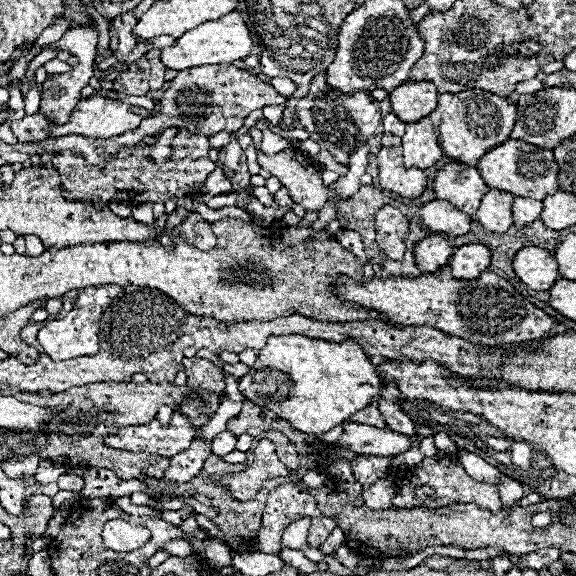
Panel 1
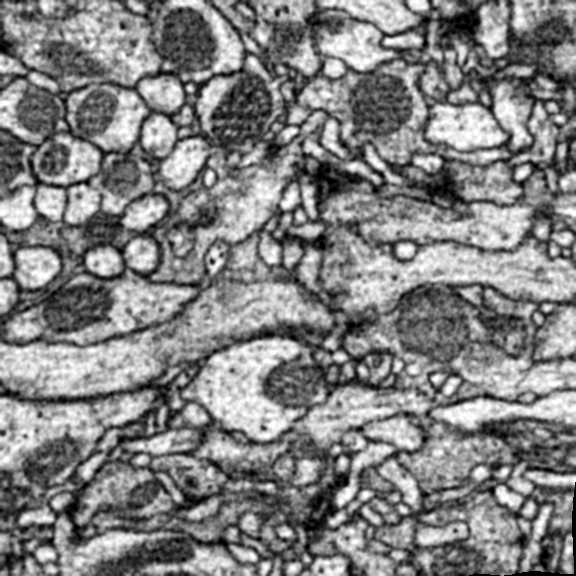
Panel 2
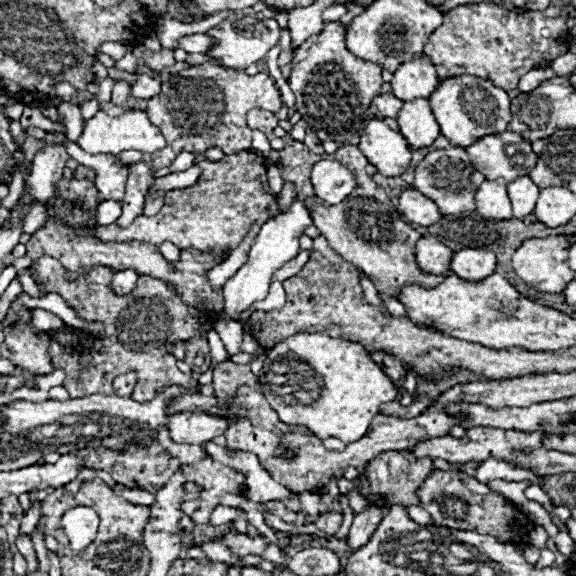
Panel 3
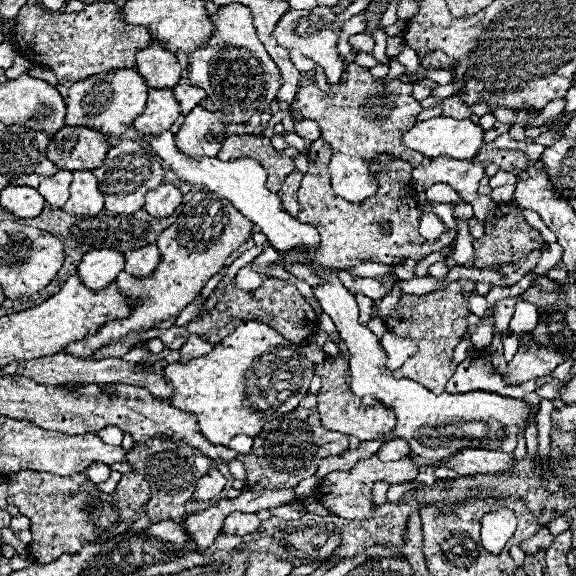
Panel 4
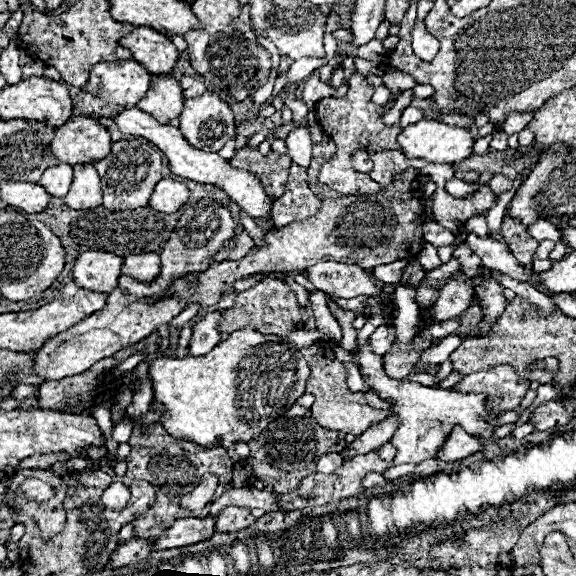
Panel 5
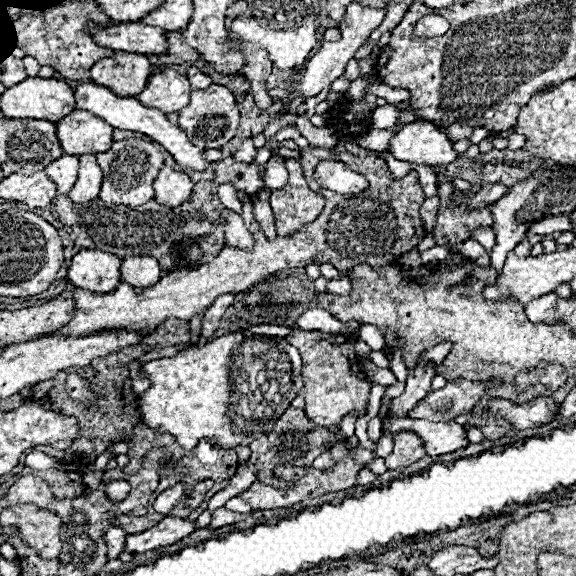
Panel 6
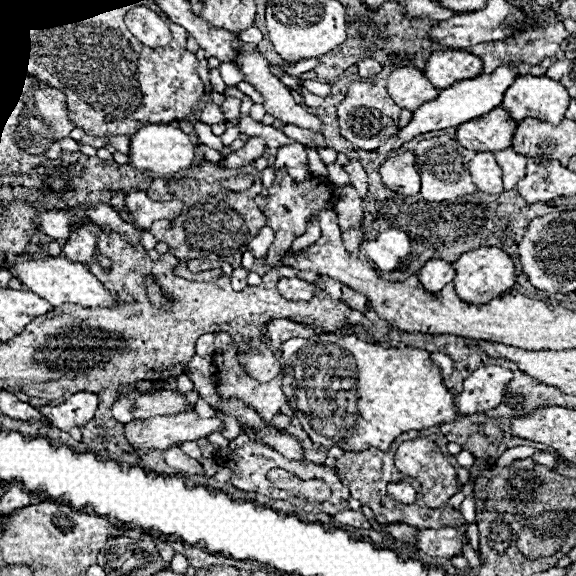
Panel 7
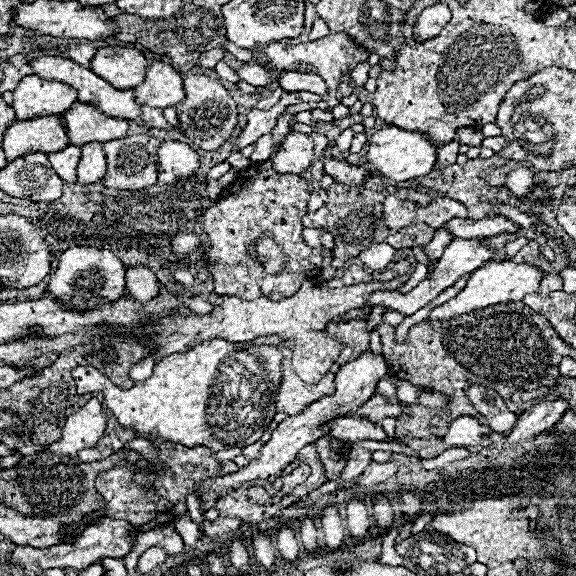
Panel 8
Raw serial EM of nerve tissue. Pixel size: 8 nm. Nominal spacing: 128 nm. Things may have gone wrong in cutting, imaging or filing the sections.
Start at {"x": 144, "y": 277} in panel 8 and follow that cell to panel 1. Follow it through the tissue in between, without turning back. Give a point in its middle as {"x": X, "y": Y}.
{"x": 432, "y": 253}

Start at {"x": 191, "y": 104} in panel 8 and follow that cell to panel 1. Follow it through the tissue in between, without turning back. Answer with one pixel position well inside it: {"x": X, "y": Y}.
{"x": 406, "y": 182}

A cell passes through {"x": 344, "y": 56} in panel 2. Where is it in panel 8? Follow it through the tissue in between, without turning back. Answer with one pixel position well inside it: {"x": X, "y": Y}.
{"x": 273, "y": 13}

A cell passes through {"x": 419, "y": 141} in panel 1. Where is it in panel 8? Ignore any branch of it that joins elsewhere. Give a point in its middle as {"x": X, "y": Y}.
{"x": 164, "y": 87}

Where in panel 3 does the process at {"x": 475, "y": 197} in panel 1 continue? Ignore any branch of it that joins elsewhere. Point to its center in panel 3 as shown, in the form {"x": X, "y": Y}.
{"x": 447, "y": 177}

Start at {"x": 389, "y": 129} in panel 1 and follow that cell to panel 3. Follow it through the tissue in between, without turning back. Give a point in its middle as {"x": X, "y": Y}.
{"x": 388, "y": 105}

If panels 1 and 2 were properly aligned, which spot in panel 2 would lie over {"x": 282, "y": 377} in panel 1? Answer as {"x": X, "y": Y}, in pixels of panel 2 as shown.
{"x": 293, "y": 377}

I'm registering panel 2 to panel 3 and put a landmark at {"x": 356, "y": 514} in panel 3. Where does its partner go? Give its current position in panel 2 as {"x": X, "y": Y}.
{"x": 219, "y": 514}

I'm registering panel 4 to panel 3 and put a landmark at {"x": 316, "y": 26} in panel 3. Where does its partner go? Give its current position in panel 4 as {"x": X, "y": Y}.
{"x": 259, "y": 26}

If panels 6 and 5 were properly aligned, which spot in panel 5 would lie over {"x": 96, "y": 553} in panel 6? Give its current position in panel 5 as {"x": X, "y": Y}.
{"x": 96, "y": 553}

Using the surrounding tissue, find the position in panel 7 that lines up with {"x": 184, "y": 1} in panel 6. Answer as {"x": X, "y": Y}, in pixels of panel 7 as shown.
{"x": 391, "y": 1}

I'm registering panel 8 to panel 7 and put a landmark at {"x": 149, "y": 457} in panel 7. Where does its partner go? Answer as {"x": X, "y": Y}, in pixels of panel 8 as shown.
{"x": 426, "y": 457}

